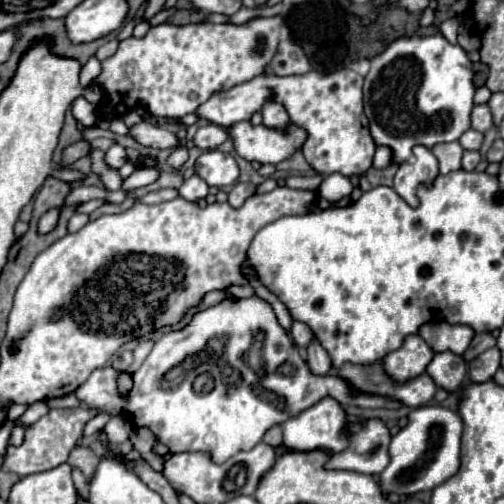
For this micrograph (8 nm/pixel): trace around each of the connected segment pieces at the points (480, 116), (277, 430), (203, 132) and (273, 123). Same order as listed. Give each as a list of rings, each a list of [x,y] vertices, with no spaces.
[[[480,104],[474,106],[472,110],[472,128],[478,132],[486,132],[492,128],[492,112],[488,108],[488,104]]]
[[[272,426],[266,436],[264,436],[264,442],[270,444],[270,446],[282,446],[282,428],[280,426]]]
[[[202,124],[194,134],[194,144],[202,150],[214,150],[228,140],[228,134],[218,124]]]
[[[272,100],[266,102],[266,106],[262,108],[262,116],[264,116],[264,126],[274,128],[274,130],[280,130],[280,132],[288,132],[290,116],[276,102],[272,102]]]

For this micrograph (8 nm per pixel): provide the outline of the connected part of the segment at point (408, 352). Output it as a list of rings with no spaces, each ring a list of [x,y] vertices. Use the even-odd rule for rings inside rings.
[[[410,336],[400,350],[394,350],[384,358],[384,370],[394,382],[402,384],[424,374],[432,358],[434,352],[422,338]]]

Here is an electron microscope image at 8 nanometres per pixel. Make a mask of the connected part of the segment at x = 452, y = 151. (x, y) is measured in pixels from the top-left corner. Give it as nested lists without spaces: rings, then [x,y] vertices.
[[[448,142],[442,146],[434,146],[434,156],[438,158],[440,164],[440,172],[448,174],[460,168],[460,160],[462,160],[462,146],[458,142]]]

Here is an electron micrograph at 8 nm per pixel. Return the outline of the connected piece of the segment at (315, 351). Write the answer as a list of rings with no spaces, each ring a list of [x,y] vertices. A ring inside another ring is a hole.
[[[314,340],[308,346],[308,366],[314,374],[328,374],[330,372],[330,356],[326,354],[326,350],[322,350],[322,346],[318,344],[318,340]]]

